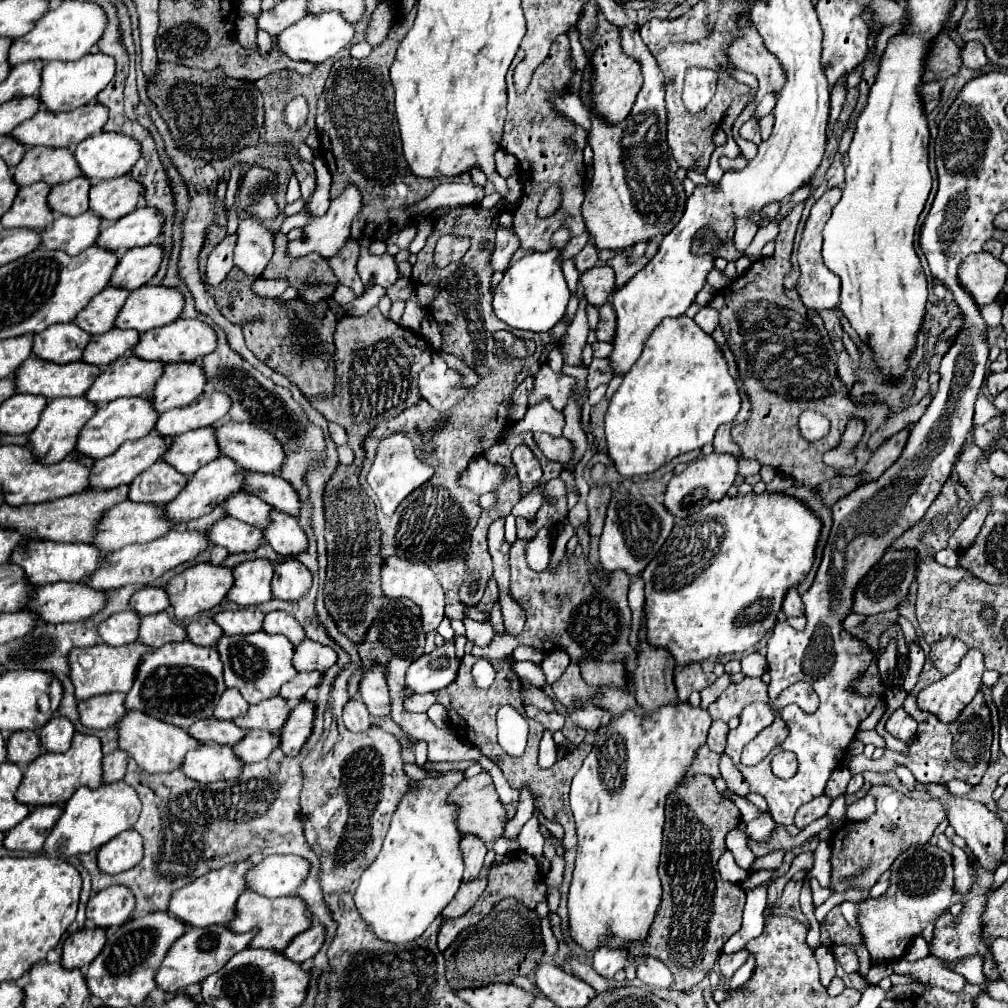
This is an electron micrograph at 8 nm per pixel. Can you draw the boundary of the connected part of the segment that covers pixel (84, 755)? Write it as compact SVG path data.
M76 733L72 747L64 753L42 753L24 773L24 781L16 791L16 799L28 807L36 805L64 805L80 785L96 789L102 785L102 747L96 735Z

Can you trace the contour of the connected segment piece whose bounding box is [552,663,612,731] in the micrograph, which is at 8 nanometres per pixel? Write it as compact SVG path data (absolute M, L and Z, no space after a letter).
M570 663L562 677L552 685L556 699L566 707L570 719L584 731L596 731L612 719L612 713L594 705L596 689L580 674L580 667Z

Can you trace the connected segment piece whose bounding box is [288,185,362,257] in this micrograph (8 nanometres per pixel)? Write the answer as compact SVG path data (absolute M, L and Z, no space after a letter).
M346 185L346 189L340 193L340 197L330 201L328 211L322 217L318 217L316 221L312 221L304 227L304 239L288 241L288 253L294 255L294 257L302 257L302 255L308 255L312 251L320 253L322 257L336 255L336 251L350 237L350 225L358 217L360 211L362 211L362 193L360 193L360 189L356 185Z

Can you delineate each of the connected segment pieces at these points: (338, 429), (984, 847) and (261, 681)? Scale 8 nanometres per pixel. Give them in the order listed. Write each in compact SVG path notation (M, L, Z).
M329 423L328 432L337 446L348 443L346 431L337 423Z
M924 783L922 787L932 799L946 801L946 805L948 805L948 823L954 827L956 835L964 837L968 849L980 859L984 869L994 871L998 867L998 861L1004 859L1004 833L1006 831L1004 831L1004 823L1000 821L1000 817L996 813L990 813L986 809L986 805L982 805L978 801L972 801L972 799L960 797L956 793L950 793L948 787L942 785L942 783Z
M264 631L252 635L224 635L216 649L224 663L226 687L238 689L242 697L252 705L278 695L280 687L298 675L292 665L294 643L284 635L268 635Z

